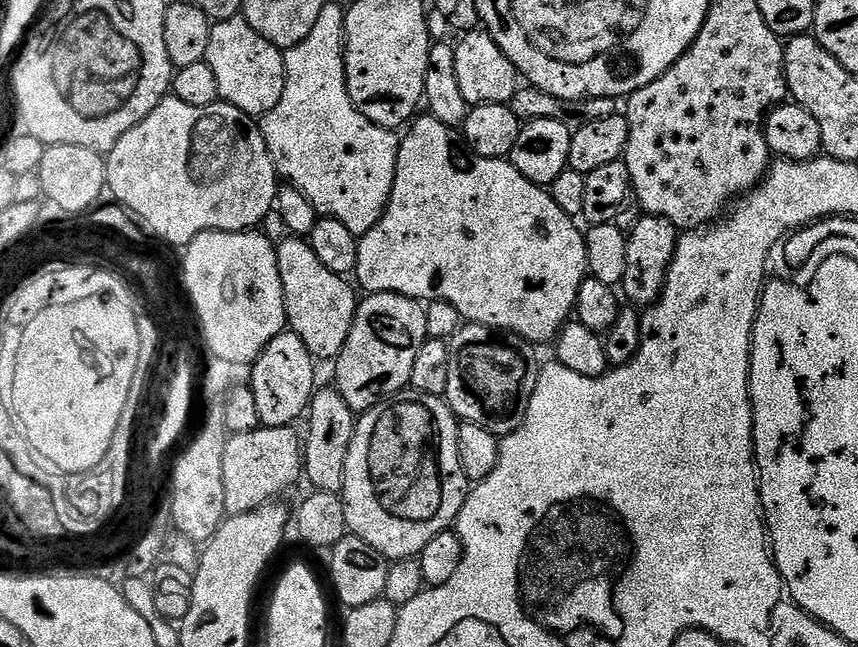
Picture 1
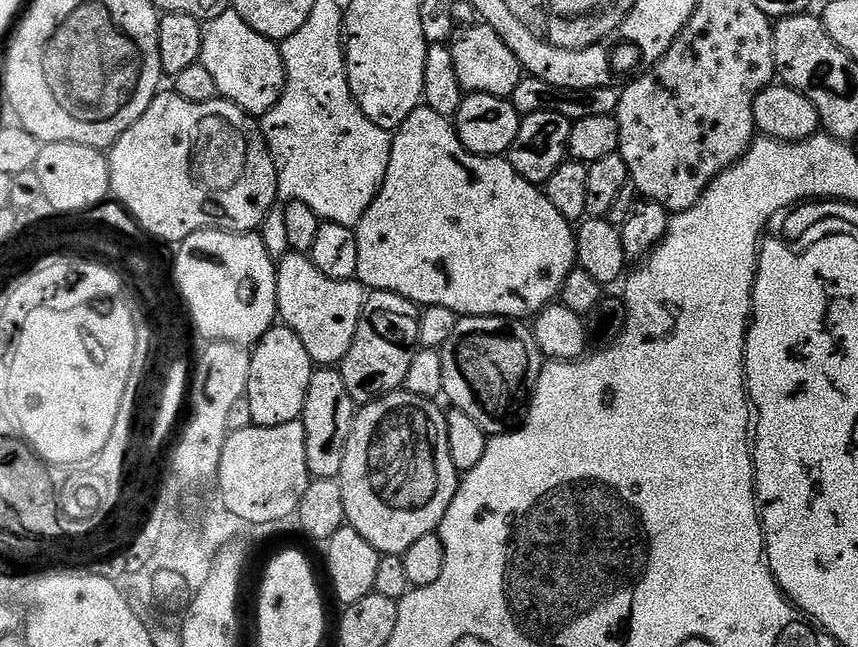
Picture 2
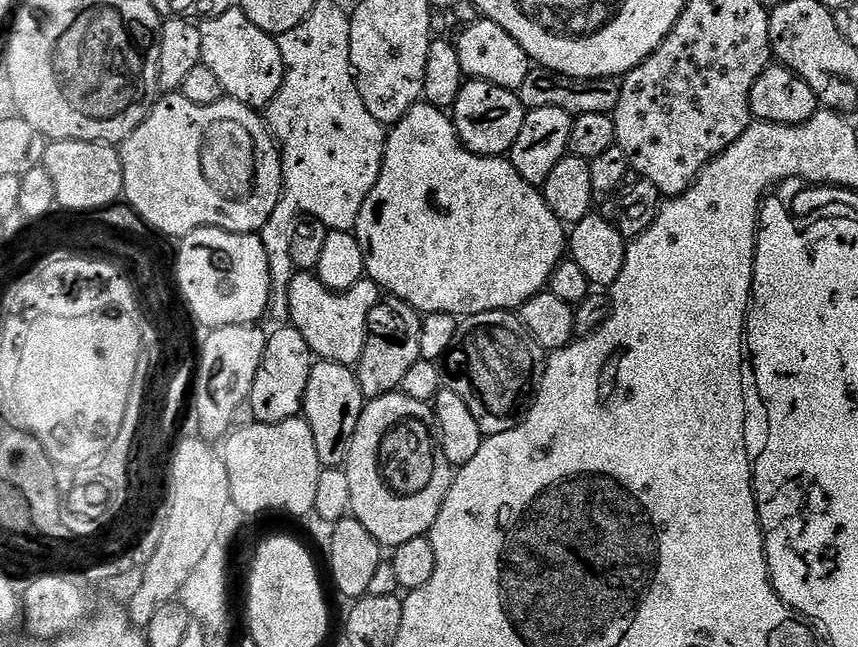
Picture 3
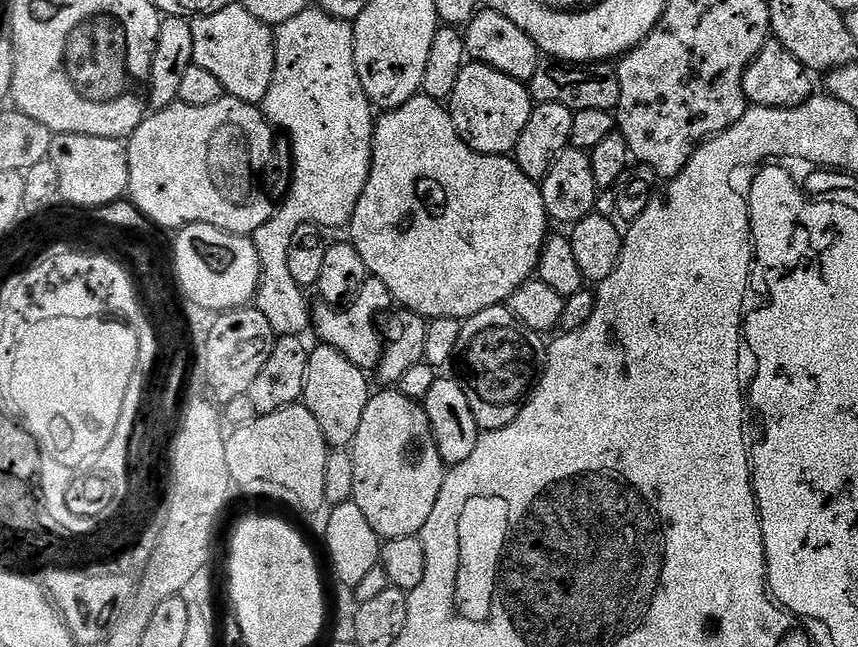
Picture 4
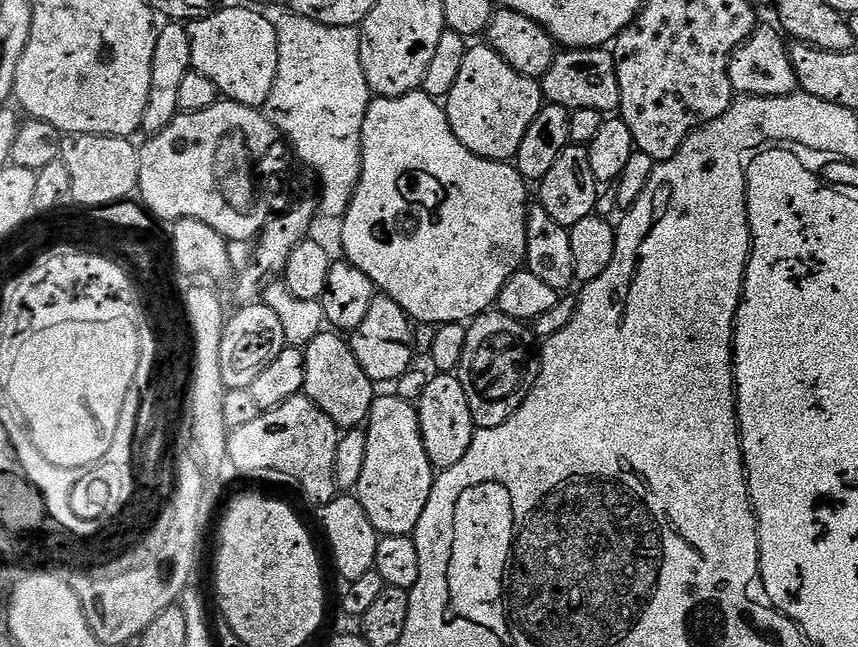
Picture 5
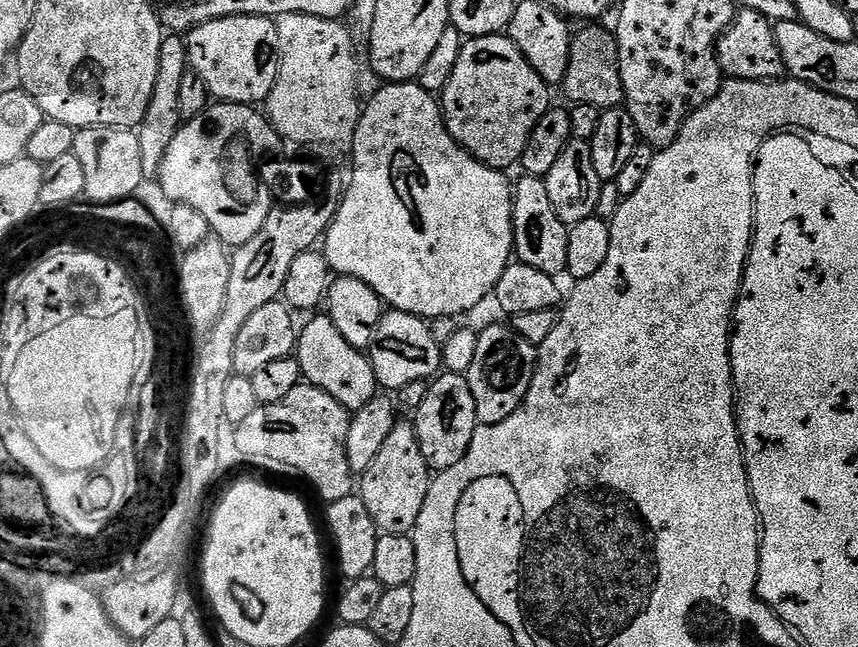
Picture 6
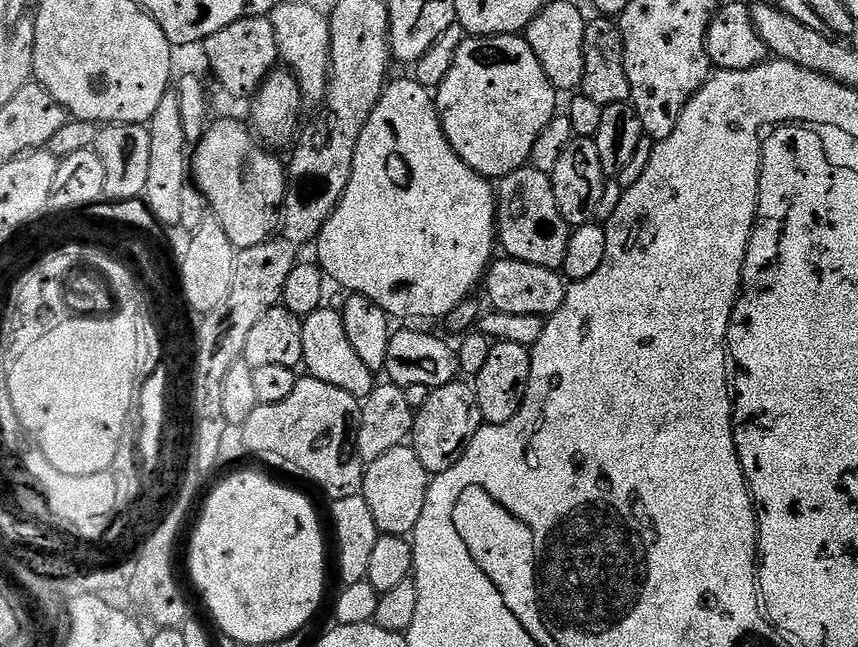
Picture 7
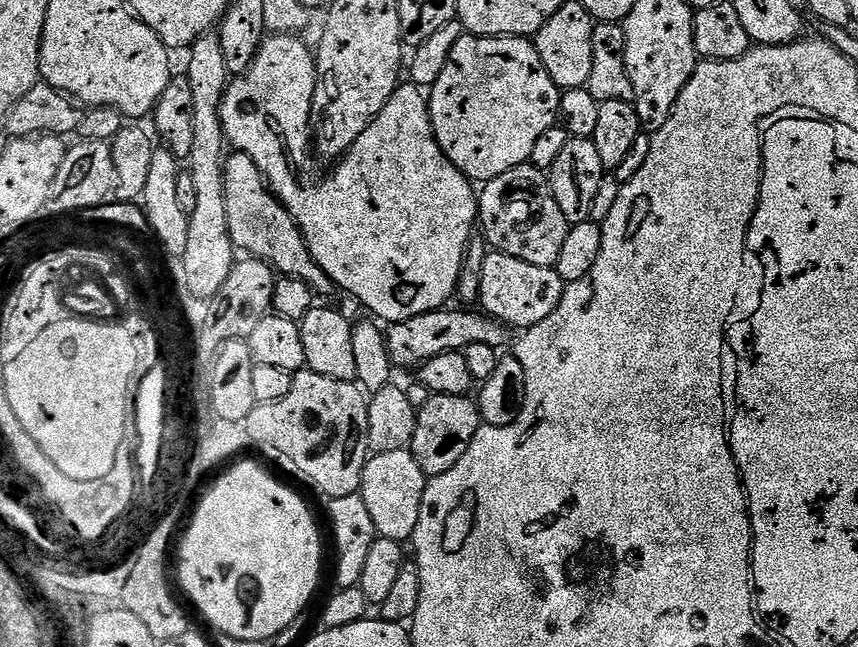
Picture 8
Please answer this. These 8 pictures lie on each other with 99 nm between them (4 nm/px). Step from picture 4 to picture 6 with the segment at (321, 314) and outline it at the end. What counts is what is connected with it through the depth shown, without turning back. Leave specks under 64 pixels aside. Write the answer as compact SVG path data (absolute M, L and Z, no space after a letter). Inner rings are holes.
M385 311L378 322L376 339L370 349L372 369L376 375L377 385L389 393L399 393L402 386L410 386L410 382L419 380L431 381L441 371L441 341L432 333L433 325L423 316L415 316L409 312Z

